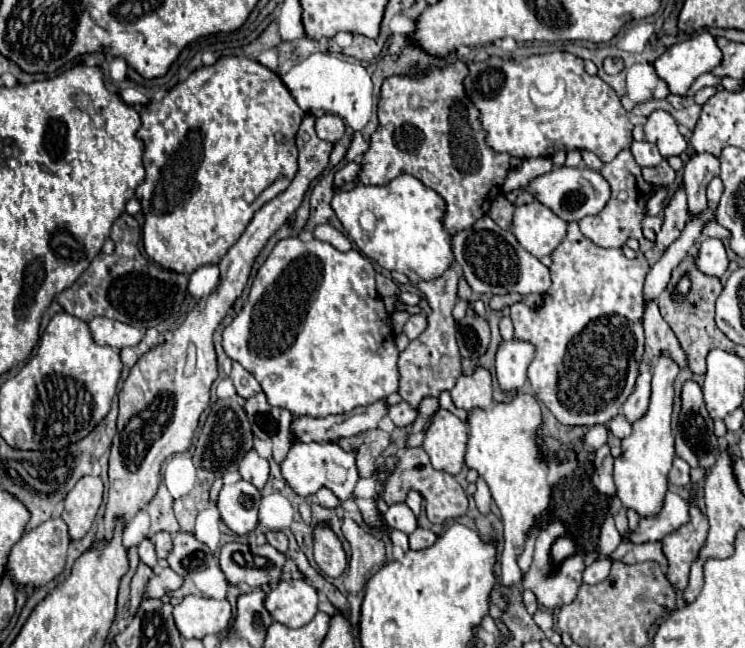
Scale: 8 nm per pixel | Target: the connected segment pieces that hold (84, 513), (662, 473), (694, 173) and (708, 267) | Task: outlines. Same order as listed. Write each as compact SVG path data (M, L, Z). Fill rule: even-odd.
M83 477L65 497L65 509L61 513L69 527L71 539L81 539L93 525L97 509L103 501L103 481L99 477Z
M669 355L655 357L653 365L653 393L649 411L643 419L633 423L633 433L623 439L621 457L615 459L615 487L617 497L627 509L637 511L641 517L657 517L667 493L667 475L675 457L673 433L671 433L671 405L673 405L673 381L679 373L679 365Z
M693 153L683 169L683 185L687 193L689 211L699 213L707 207L707 183L719 175L719 159L711 153Z
M705 239L699 245L699 257L697 257L697 269L709 277L723 277L727 271L729 259L725 253L725 247L721 239Z

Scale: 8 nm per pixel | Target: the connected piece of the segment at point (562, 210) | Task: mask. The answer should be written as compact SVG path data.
M557 167L545 175L535 177L529 181L527 189L533 193L535 201L541 201L545 207L553 209L553 213L557 213L557 217L563 221L579 221L587 215L597 215L611 195L609 183L597 171L571 167Z

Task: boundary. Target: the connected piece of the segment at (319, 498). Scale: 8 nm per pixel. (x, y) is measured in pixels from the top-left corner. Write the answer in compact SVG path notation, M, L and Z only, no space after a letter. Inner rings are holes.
M319 489L319 491L315 493L315 501L317 501L319 505L323 505L323 507L329 507L329 509L335 509L335 507L341 505L341 501L339 501L329 489Z

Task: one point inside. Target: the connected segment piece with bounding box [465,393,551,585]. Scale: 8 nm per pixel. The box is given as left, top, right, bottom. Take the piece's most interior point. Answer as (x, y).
(504, 448)

